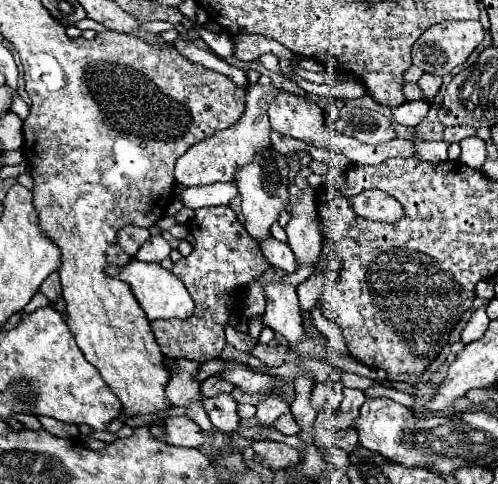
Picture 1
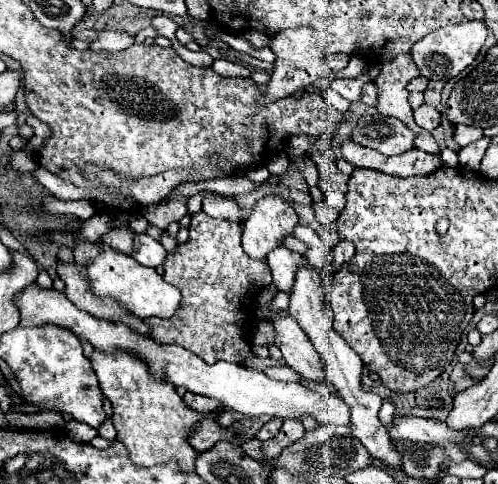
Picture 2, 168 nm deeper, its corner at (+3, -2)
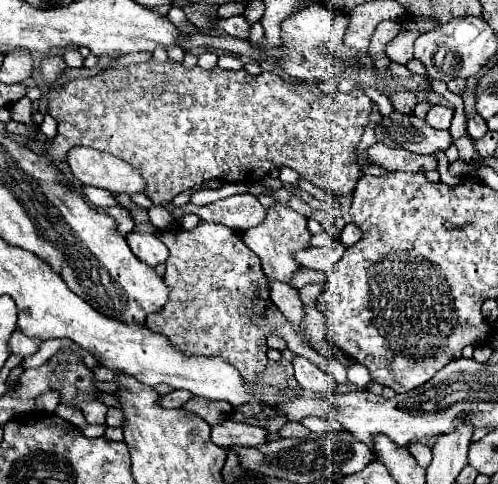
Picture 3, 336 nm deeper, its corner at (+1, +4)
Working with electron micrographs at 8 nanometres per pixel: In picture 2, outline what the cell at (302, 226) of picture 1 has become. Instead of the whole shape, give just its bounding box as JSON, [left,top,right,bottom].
[289,262,401,468]

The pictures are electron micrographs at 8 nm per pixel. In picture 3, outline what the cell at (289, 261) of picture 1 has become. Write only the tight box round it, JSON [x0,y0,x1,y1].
[295,246,343,272]

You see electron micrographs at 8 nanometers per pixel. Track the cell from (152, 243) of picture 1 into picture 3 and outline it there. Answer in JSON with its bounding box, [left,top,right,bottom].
[127,232,169,266]

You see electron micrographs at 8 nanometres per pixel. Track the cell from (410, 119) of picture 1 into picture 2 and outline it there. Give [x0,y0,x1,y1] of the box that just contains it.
[413,104,441,132]

